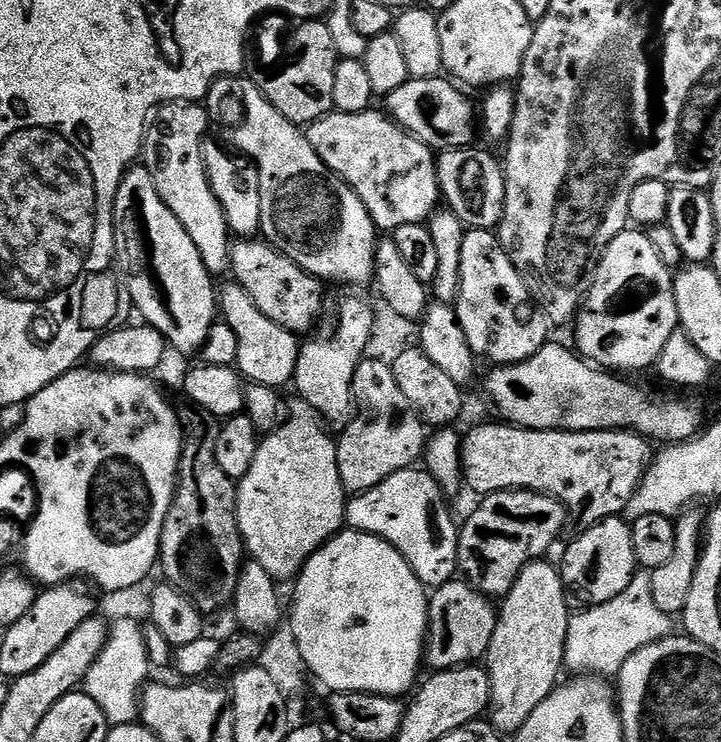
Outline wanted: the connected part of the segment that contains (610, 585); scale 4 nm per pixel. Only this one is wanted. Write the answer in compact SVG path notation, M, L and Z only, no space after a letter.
M611 516L594 526L583 529L579 535L580 537L565 550L564 561L559 561L558 564L558 571L560 577L564 580L567 595L573 601L581 600L581 605L584 606L610 602L610 598L618 598L618 594L622 594L622 590L626 590L626 586L630 586L630 582L638 571L636 555L634 554L634 542L632 541L631 523L620 516Z

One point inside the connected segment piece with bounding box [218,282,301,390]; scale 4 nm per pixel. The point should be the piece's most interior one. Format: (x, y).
(267, 353)

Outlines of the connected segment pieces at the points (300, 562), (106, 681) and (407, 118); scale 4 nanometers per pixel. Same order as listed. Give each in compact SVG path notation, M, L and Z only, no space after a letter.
M296 402L296 405L292 408L293 416L283 421L279 426L272 429L261 439L258 446L258 454L254 454L254 466L250 466L248 473L238 481L238 487L236 489L236 517L238 518L238 526L240 527L240 533L244 539L244 547L247 555L251 559L257 560L260 565L266 569L266 574L270 574L272 579L277 582L295 581L299 576L302 569L304 569L305 562L310 559L313 554L317 552L322 545L328 540L331 540L333 536L337 535L345 527L346 521L344 518L344 510L346 507L346 493L342 486L342 478L338 474L338 458L336 457L336 445L337 441L332 440L327 436L325 425L322 423L319 416L312 411L309 404L303 402Z
M113 619L108 630L108 641L94 666L90 666L82 688L90 698L94 698L94 702L98 702L98 710L106 714L109 725L134 724L140 716L142 689L150 680L148 672L150 665L141 621Z
M443 75L417 80L410 78L406 82L402 82L402 86L398 86L398 90L390 90L390 94L386 97L386 104L388 104L386 112L399 128L405 128L414 138L421 140L427 148L433 150L466 148L475 141L472 139L476 136L476 128L478 132L478 112L477 109L476 112L472 109L471 102L459 90L461 91L451 79L445 78Z

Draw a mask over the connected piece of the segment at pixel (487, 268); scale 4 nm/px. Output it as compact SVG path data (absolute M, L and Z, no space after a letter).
M487 228L465 231L460 289L454 307L470 350L478 358L484 359L485 356L493 360L493 365L503 366L528 360L549 343L549 321L537 308L526 282L522 282L495 231Z

